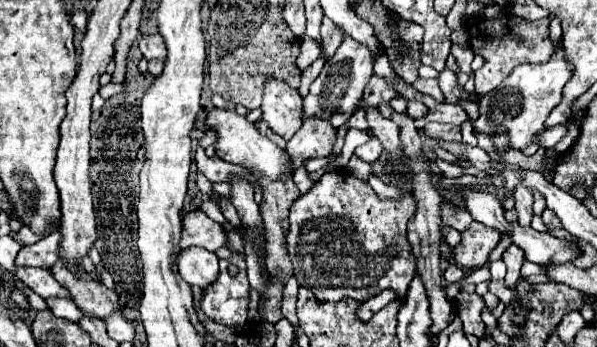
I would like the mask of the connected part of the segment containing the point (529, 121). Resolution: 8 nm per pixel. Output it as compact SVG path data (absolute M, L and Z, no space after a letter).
M564 47L554 49L554 55L544 65L522 65L516 67L508 77L516 77L516 93L486 93L480 97L480 117L476 121L476 129L484 135L498 135L508 133L512 147L520 149L524 145L532 143L532 137L544 129L544 121L550 115L550 111L560 103L562 99L562 87L570 81L574 73L574 67L566 61Z

